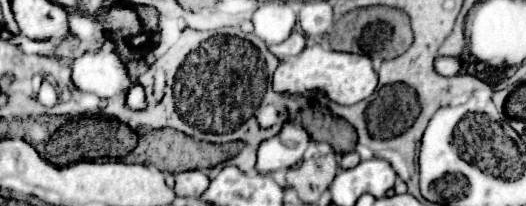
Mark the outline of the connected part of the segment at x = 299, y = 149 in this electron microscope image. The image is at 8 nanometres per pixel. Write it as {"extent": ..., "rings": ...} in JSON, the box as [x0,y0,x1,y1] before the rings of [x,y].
{"extent":[258,120,310,172],"rings":[[[294,120],[286,122],[278,136],[266,140],[258,150],[258,172],[286,170],[302,160],[304,150],[310,144],[310,136]]]}

